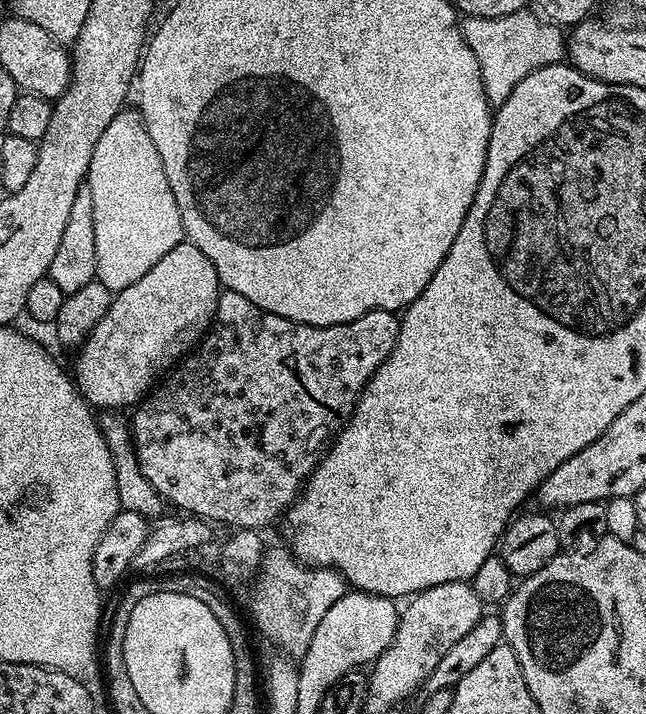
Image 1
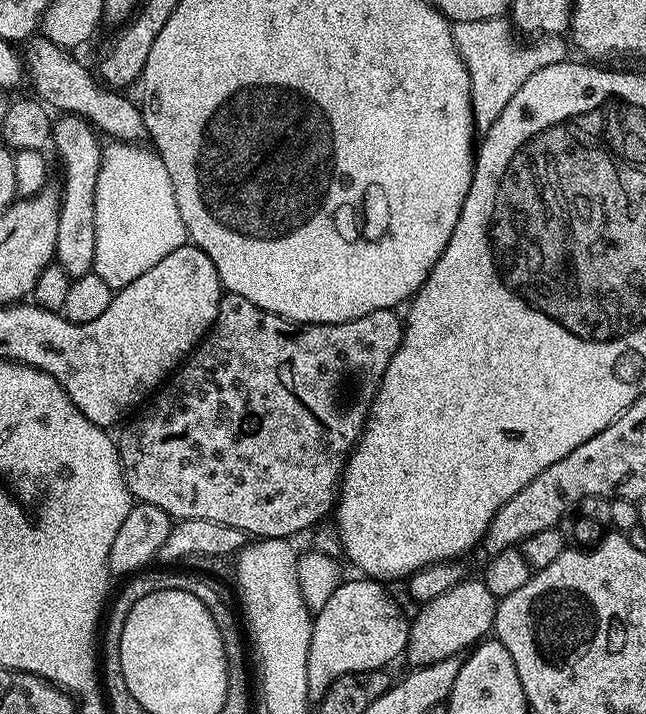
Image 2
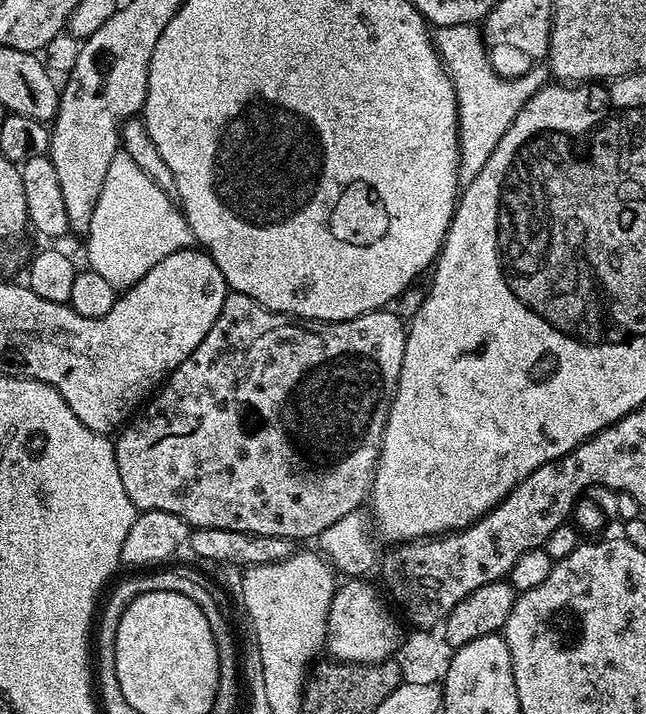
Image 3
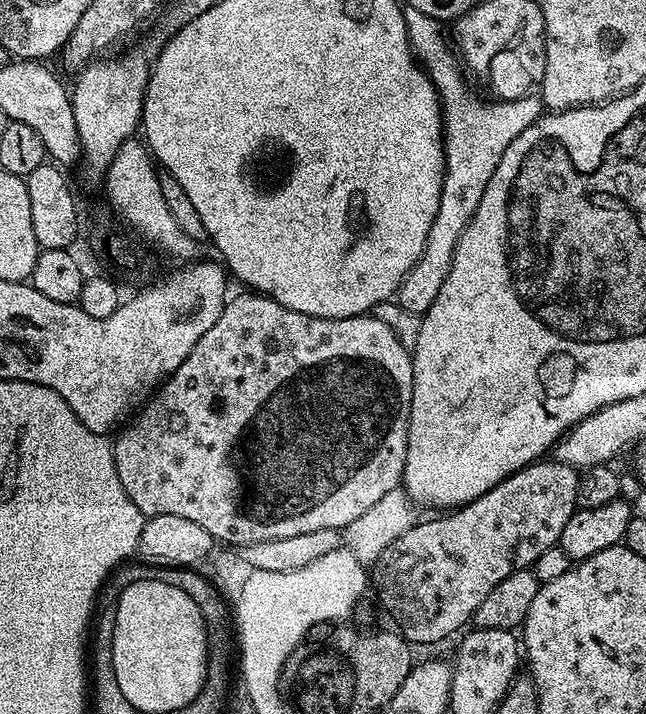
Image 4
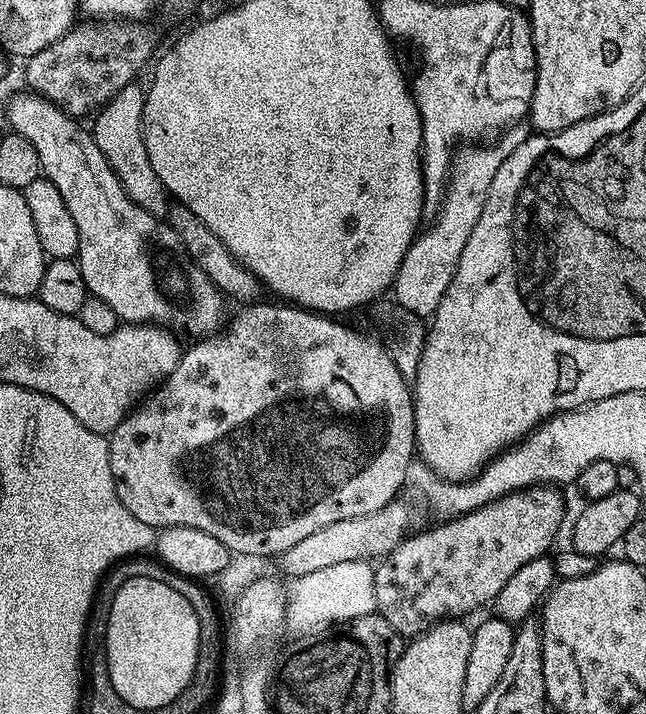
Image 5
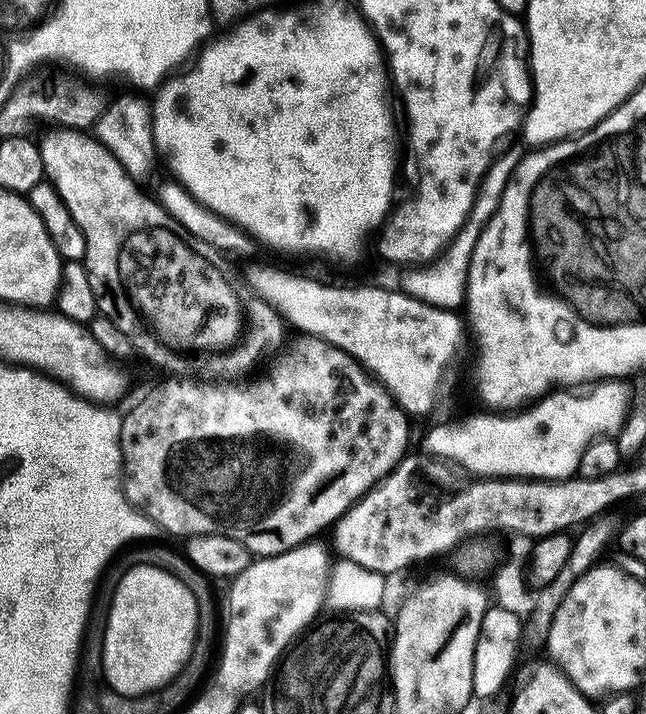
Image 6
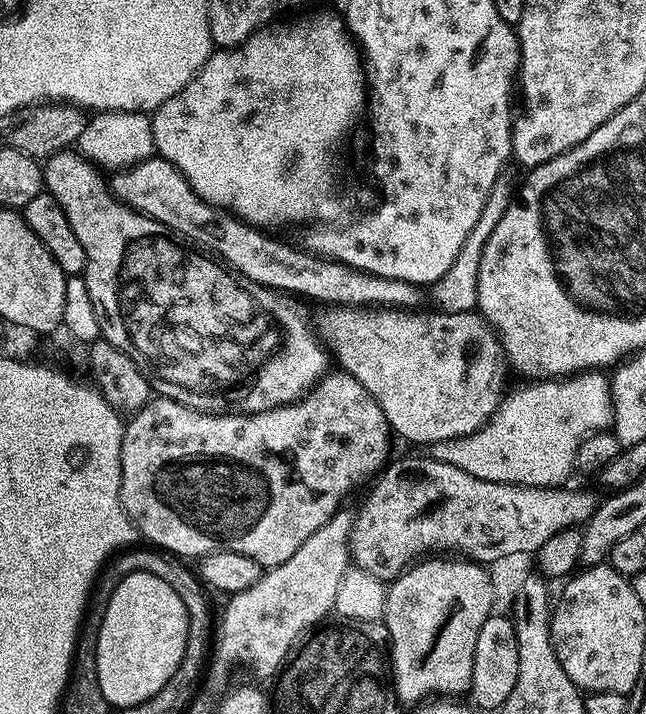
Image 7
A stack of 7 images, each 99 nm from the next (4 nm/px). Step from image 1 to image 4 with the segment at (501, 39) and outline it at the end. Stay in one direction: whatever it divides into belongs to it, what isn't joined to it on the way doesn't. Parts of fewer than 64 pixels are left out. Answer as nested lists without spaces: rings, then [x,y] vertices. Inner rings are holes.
[[[410,7],[404,8],[404,21],[406,22],[406,34],[408,35],[408,47],[412,49],[413,56],[416,57],[416,63],[428,73],[428,77],[432,80],[433,86],[436,88],[436,94],[440,98],[440,110],[442,113],[442,123],[444,126],[444,181],[442,182],[442,194],[438,198],[438,214],[434,214],[434,226],[430,226],[430,234],[426,234],[426,246],[422,250],[422,254],[418,258],[418,262],[414,262],[414,266],[410,266],[410,270],[406,274],[406,278],[400,284],[398,293],[398,301],[408,312],[413,312],[416,318],[424,315],[426,310],[430,310],[430,306],[434,302],[434,298],[438,298],[438,290],[442,290],[442,282],[446,282],[446,274],[450,274],[452,269],[452,259],[454,258],[454,250],[458,246],[458,238],[462,238],[462,230],[466,230],[466,226],[470,222],[470,218],[474,218],[474,210],[478,210],[478,202],[482,202],[482,194],[486,190],[486,186],[490,182],[490,178],[494,178],[494,170],[498,166],[498,162],[502,162],[502,154],[506,154],[506,146],[510,146],[510,142],[514,142],[514,138],[518,138],[518,134],[522,134],[522,130],[526,130],[526,126],[530,126],[545,111],[543,99],[536,94],[527,94],[516,99],[496,98],[493,104],[487,104],[484,100],[472,96],[472,92],[468,89],[468,84],[464,81],[466,77],[465,69],[462,67],[462,61],[454,51],[453,45],[444,37],[445,25],[439,20],[430,18],[430,14],[422,14],[422,10],[414,10]]]

